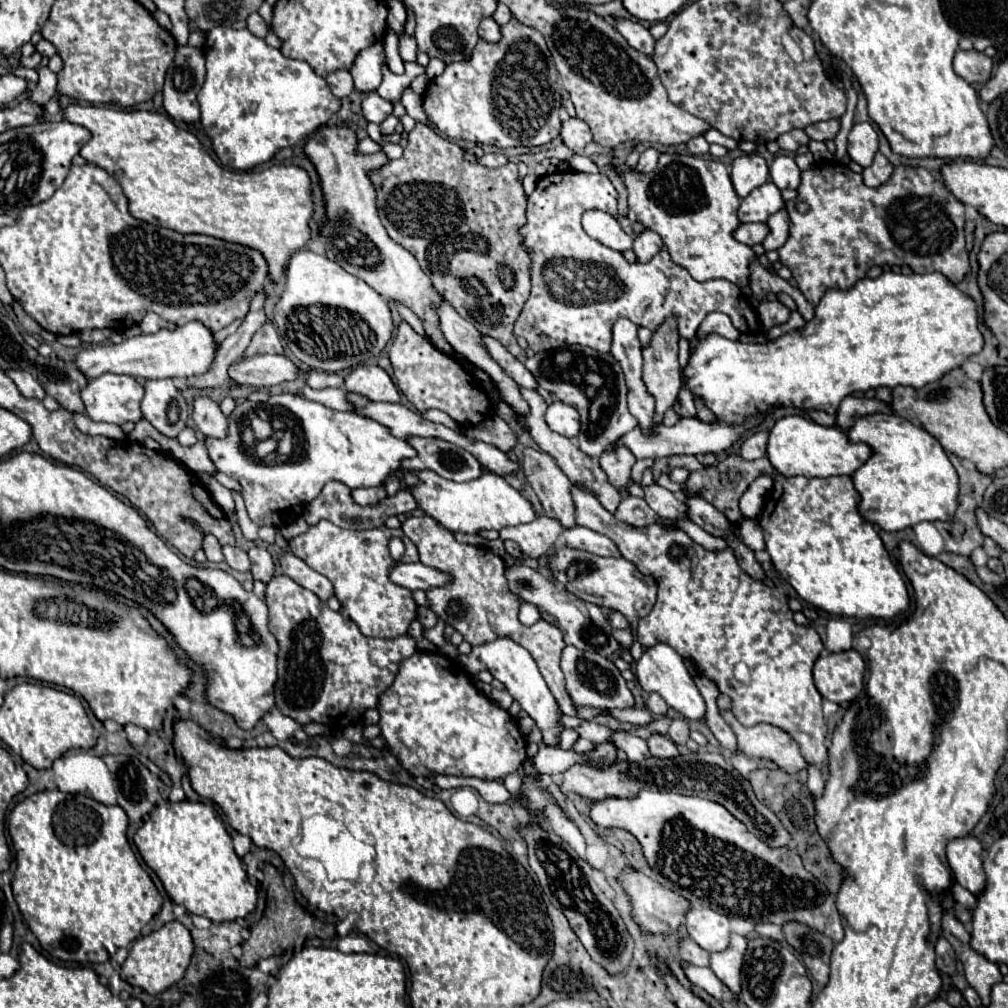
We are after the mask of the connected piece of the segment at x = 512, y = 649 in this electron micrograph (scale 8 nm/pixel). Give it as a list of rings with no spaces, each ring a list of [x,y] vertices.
[[[497,638],[495,642],[475,646],[467,656],[461,656],[461,662],[463,662],[463,666],[467,668],[469,674],[477,674],[481,670],[489,670],[493,674],[493,678],[501,680],[507,686],[509,694],[535,720],[537,728],[543,734],[543,744],[547,744],[547,746],[559,746],[561,732],[565,730],[565,726],[561,722],[559,704],[557,704],[555,696],[551,694],[551,690],[547,688],[547,684],[545,684],[545,680],[543,680],[537,664],[535,664],[535,660],[531,658],[531,654],[523,646],[515,644],[509,638]]]

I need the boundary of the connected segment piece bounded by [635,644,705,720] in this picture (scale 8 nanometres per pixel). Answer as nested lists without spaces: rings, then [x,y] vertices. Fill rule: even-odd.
[[[655,644],[651,648],[645,648],[641,660],[635,664],[635,676],[645,692],[657,692],[659,696],[663,696],[663,700],[685,720],[705,720],[705,700],[691,674],[687,672],[683,658],[671,646]]]

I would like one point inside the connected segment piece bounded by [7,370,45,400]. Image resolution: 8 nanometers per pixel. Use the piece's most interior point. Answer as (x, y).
(28, 386)

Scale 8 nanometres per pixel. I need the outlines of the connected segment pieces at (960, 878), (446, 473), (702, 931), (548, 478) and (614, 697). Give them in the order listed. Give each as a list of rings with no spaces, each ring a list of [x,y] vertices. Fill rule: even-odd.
[[[957,838],[947,844],[947,862],[955,880],[973,896],[979,896],[985,886],[985,872],[981,866],[981,844],[977,838]]]
[[[409,438],[407,442],[417,450],[417,458],[403,460],[403,468],[407,468],[407,470],[433,470],[439,476],[453,480],[453,482],[469,482],[483,474],[479,460],[473,454],[469,454],[467,450],[463,450],[451,442],[445,442],[439,438]]]
[[[691,908],[685,916],[685,928],[707,952],[719,952],[729,946],[729,918],[711,908]]]
[[[525,448],[523,454],[525,454],[523,460],[525,478],[535,490],[545,510],[545,516],[559,520],[565,530],[577,526],[575,504],[571,498],[571,482],[561,472],[557,462],[549,454],[533,448]]]
[[[567,646],[561,656],[561,670],[567,680],[567,692],[577,706],[589,706],[599,710],[601,714],[609,714],[613,708],[633,708],[635,696],[627,688],[625,678],[621,676],[619,668],[605,656],[591,656],[575,646]]]

